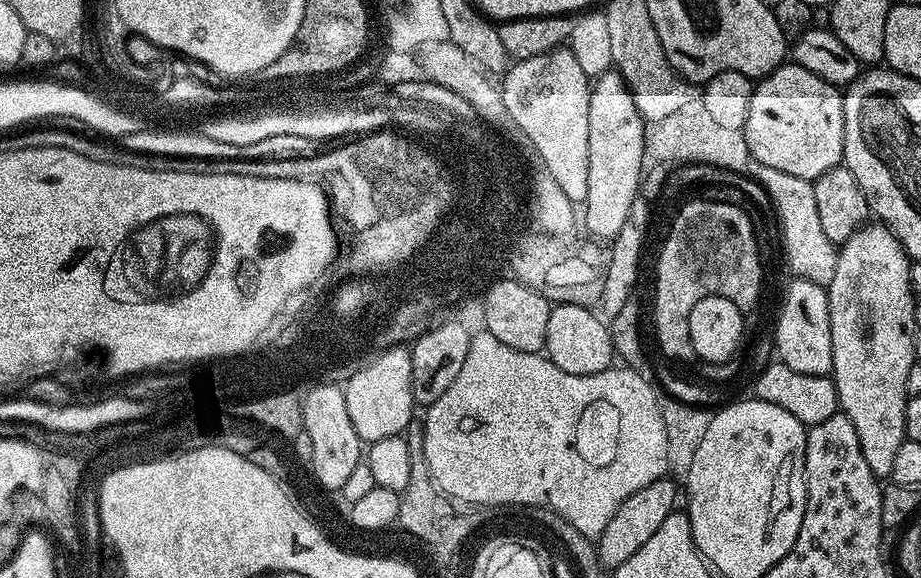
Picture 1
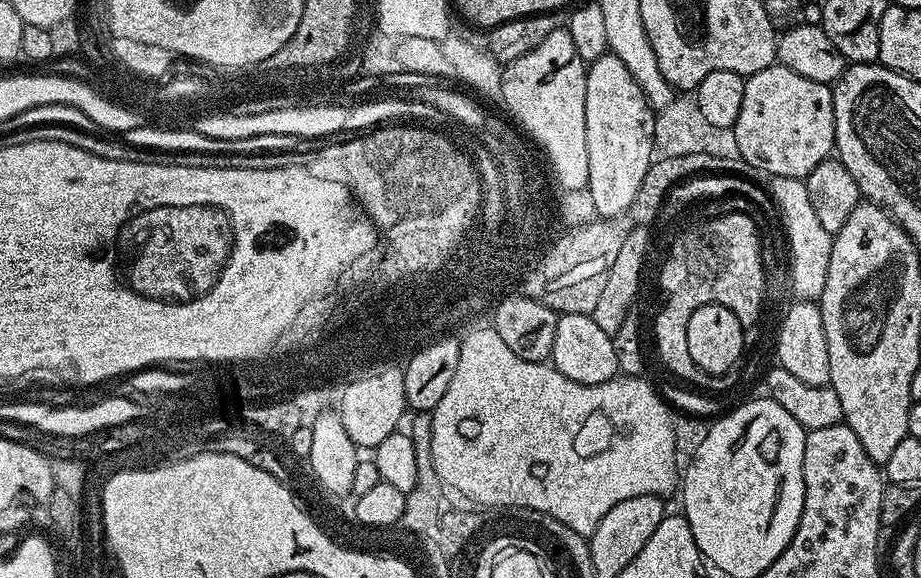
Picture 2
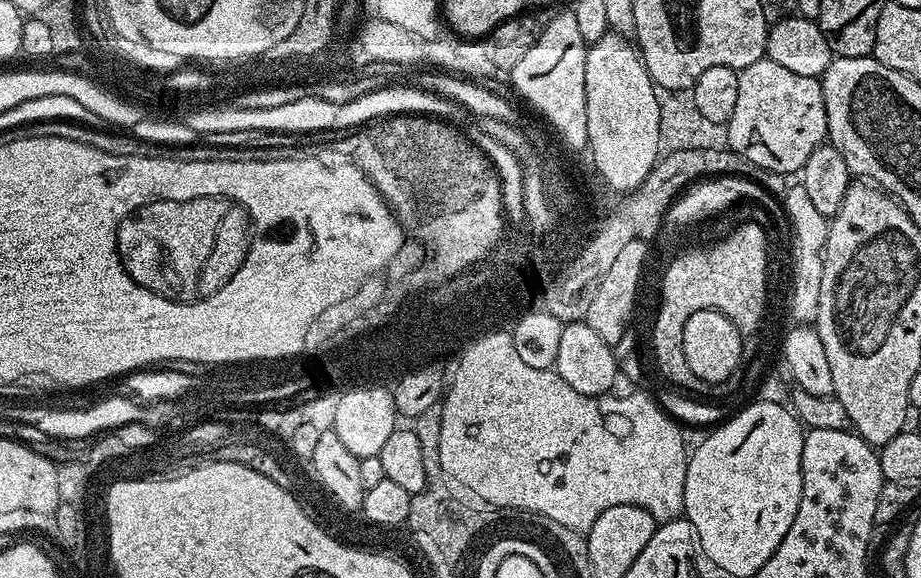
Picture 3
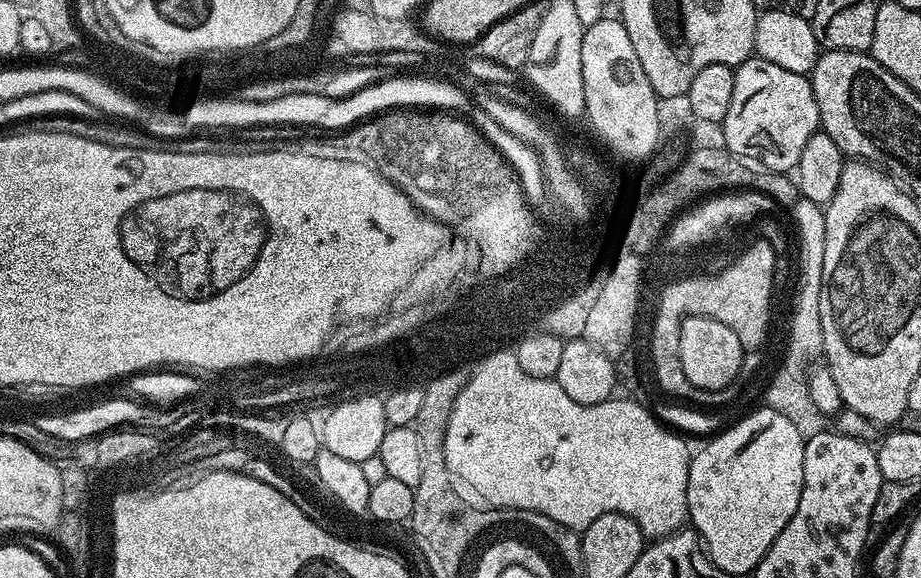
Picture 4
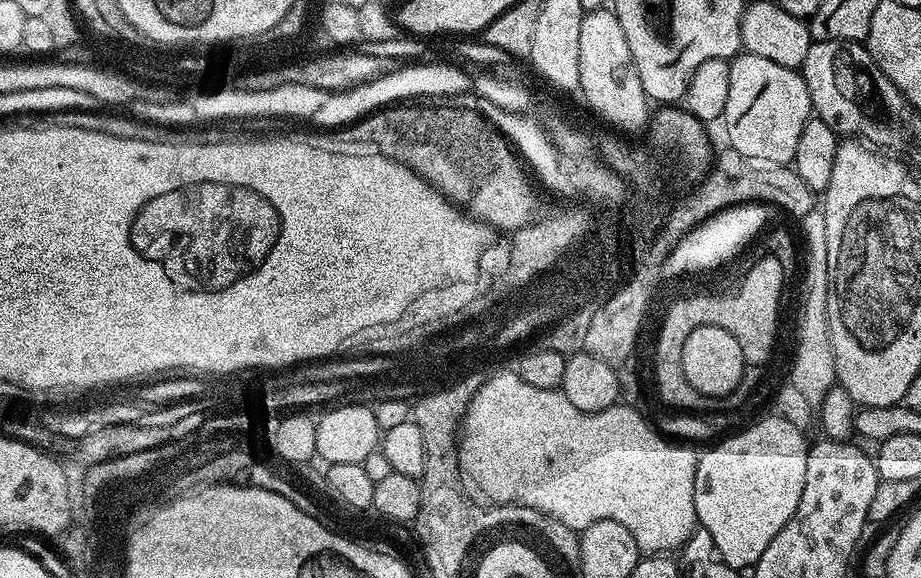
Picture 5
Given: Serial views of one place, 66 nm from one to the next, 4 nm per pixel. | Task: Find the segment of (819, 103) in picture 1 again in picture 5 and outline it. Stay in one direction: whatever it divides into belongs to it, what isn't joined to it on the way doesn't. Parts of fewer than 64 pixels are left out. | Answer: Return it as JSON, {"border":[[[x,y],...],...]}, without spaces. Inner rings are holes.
{"border":[[[741,51],[730,61],[730,94],[722,119],[726,122],[729,142],[746,158],[766,158],[769,162],[792,164],[802,126],[813,115],[810,94],[803,75],[795,68],[778,66],[770,58]]]}

